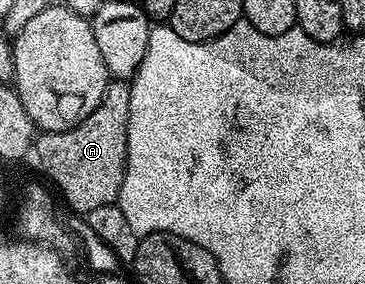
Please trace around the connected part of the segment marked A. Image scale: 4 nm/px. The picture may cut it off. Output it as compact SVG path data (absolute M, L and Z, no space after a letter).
M125 80L110 81L107 92L103 96L103 100L99 104L99 108L95 108L95 112L91 112L91 116L87 116L87 120L83 120L75 128L64 130L63 132L55 132L54 134L48 132L41 132L35 138L35 154L41 157L41 166L49 173L49 178L55 185L61 189L61 194L65 197L65 202L73 210L78 210L81 216L88 215L91 208L103 208L104 206L114 205L117 201L117 194L120 192L121 187L125 184L125 165L127 164L127 120L131 112L131 92L129 91L130 83Z

